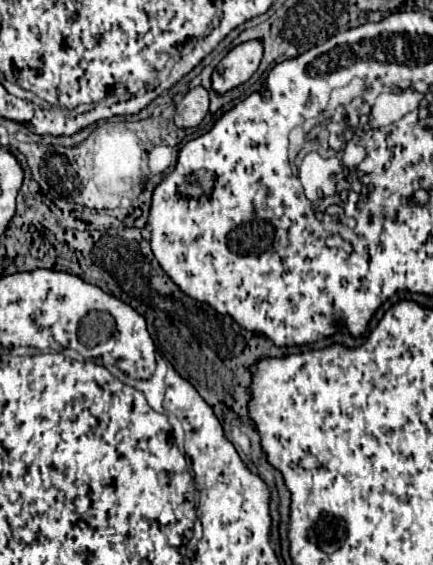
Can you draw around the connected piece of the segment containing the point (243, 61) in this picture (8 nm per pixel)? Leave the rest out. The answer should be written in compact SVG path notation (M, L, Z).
M247 41L237 45L215 67L213 91L223 95L249 81L249 77L257 71L261 57L263 57L263 45L259 45L259 41Z

